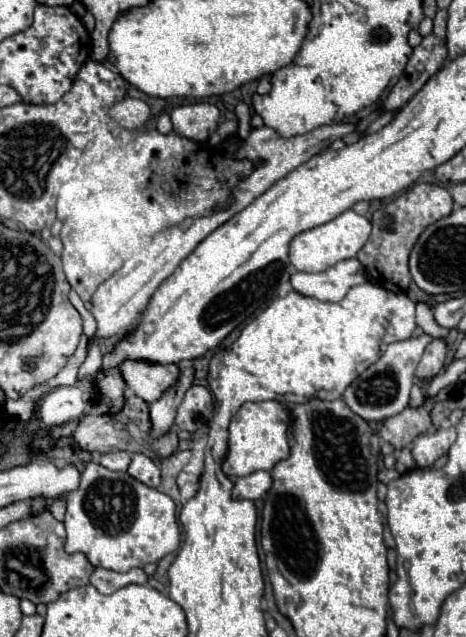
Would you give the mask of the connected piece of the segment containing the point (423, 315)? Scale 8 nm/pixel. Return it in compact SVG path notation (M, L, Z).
M418 303L418 305L416 305L416 323L424 329L424 333L428 333L428 335L432 335L432 337L446 337L446 335L450 333L448 329L440 327L440 325L434 321L434 315L432 315L430 307L424 305L424 303Z

